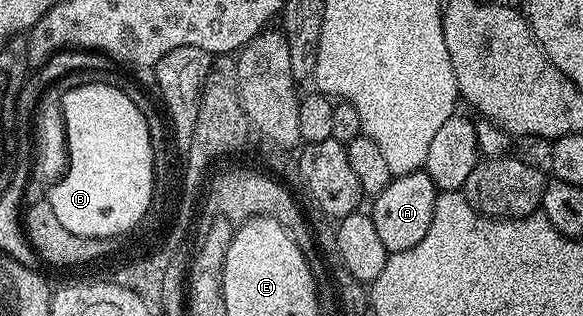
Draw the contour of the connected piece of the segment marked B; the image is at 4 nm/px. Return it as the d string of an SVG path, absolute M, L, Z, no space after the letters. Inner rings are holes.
M96 82L79 86L61 99L65 112L69 164L47 199L71 234L118 238L149 216L153 148L144 114L123 89Z

